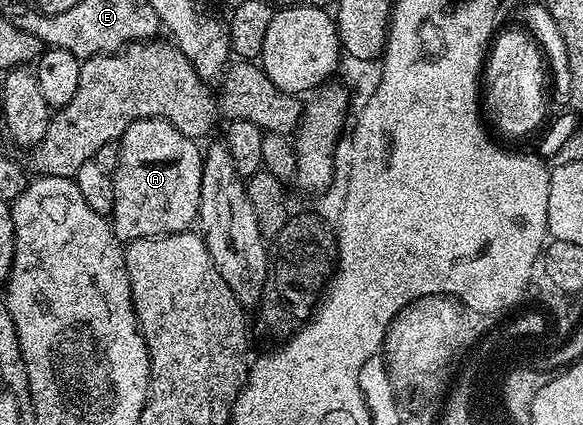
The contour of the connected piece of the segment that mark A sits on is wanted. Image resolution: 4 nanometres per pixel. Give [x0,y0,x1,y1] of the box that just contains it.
[111,117,203,243]

